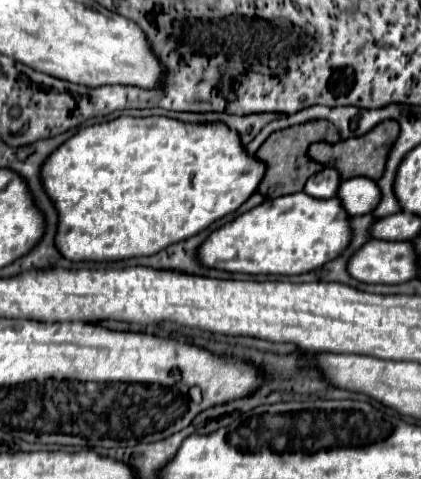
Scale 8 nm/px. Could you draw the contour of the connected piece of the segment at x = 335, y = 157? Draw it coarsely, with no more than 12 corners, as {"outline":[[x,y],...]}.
{"outline":[[390,119],[362,137],[314,143],[310,157],[344,179],[378,181],[400,135]]}

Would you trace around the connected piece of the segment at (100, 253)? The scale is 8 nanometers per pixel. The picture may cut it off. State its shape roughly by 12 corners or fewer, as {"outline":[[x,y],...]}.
{"outline":[[80,129],[44,163],[58,251],[154,255],[256,193],[236,129]]}

